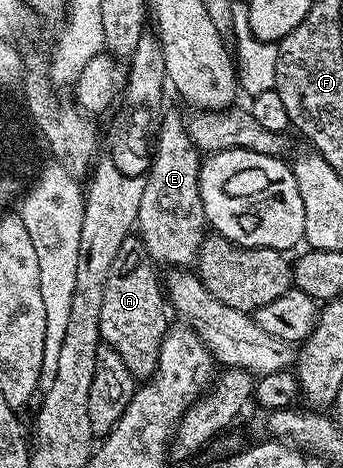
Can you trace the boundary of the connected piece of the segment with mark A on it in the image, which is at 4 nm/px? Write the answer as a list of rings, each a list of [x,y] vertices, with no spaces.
[[[139,236],[123,240],[115,264],[111,264],[111,276],[107,276],[107,288],[103,288],[103,312],[99,315],[101,341],[115,348],[127,364],[134,379],[151,377],[159,364],[159,352],[171,319],[170,303],[166,291],[157,283],[153,257],[147,252],[145,241]]]

